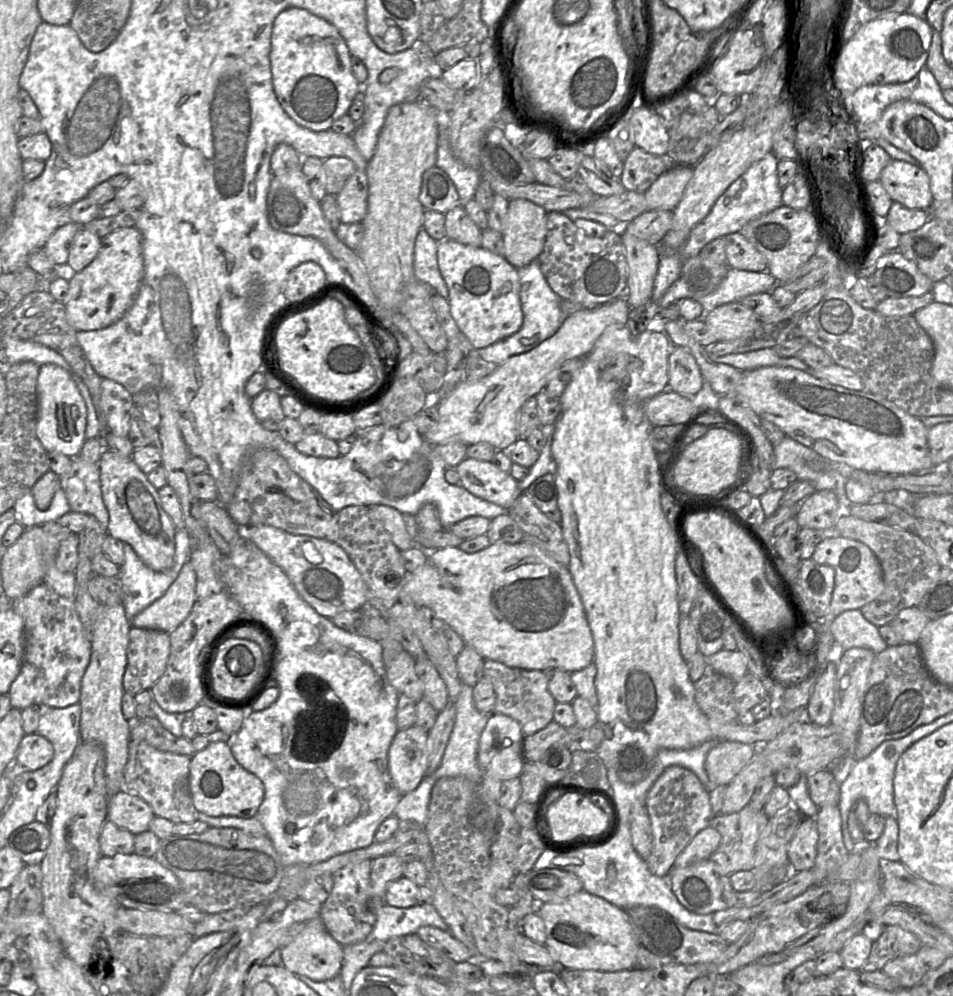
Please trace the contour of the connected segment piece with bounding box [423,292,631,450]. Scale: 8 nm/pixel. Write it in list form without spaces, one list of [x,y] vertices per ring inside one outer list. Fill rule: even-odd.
[[[626,292],[593,309],[581,309],[564,318],[558,331],[532,350],[511,356],[488,376],[470,382],[462,380],[446,392],[437,410],[438,423],[423,436],[431,445],[459,441],[466,445],[487,442],[496,450],[512,446],[518,436],[518,414],[522,405],[545,389],[560,366],[573,358],[585,357],[610,325],[625,325],[630,312]]]

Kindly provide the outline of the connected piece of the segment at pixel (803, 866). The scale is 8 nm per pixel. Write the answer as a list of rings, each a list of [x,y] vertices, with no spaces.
[[[803,817],[788,845],[788,859],[792,872],[809,870],[817,855],[818,831],[814,818]]]

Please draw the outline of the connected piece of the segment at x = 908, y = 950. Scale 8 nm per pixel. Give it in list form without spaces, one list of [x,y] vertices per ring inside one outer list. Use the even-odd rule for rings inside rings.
[[[886,925],[880,937],[872,943],[870,955],[861,971],[882,970],[891,960],[916,954],[921,946],[921,942],[911,932],[897,925]]]

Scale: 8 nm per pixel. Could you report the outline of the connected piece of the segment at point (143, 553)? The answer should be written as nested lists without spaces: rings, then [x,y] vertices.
[[[104,448],[98,466],[102,499],[109,515],[108,535],[128,543],[150,569],[164,571],[171,568],[175,554],[176,527],[162,508],[158,490],[131,457],[121,457]]]

